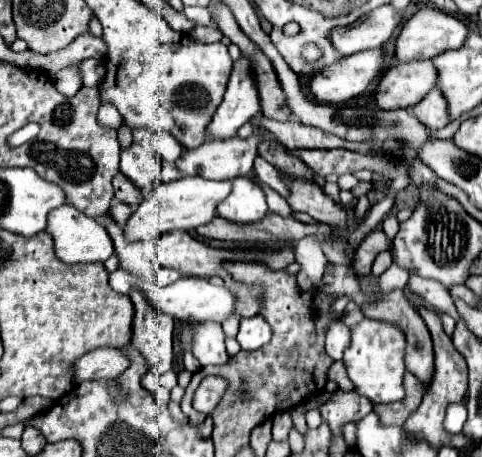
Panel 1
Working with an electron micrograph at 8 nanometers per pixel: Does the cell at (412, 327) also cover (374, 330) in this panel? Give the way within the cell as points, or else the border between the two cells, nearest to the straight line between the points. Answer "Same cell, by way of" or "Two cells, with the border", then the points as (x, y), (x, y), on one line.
Two cells, with the border (366, 319), (387, 321), (389, 324), (398, 325), (398, 327), (402, 329), (403, 334), (406, 336), (406, 371)

